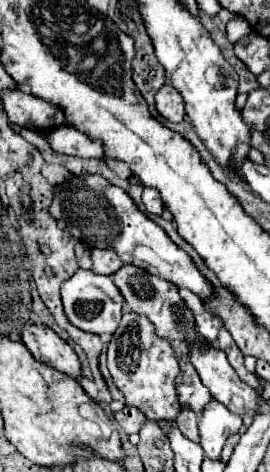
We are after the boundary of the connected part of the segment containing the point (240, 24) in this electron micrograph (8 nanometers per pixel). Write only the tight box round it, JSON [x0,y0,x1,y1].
[226,17,252,43]

